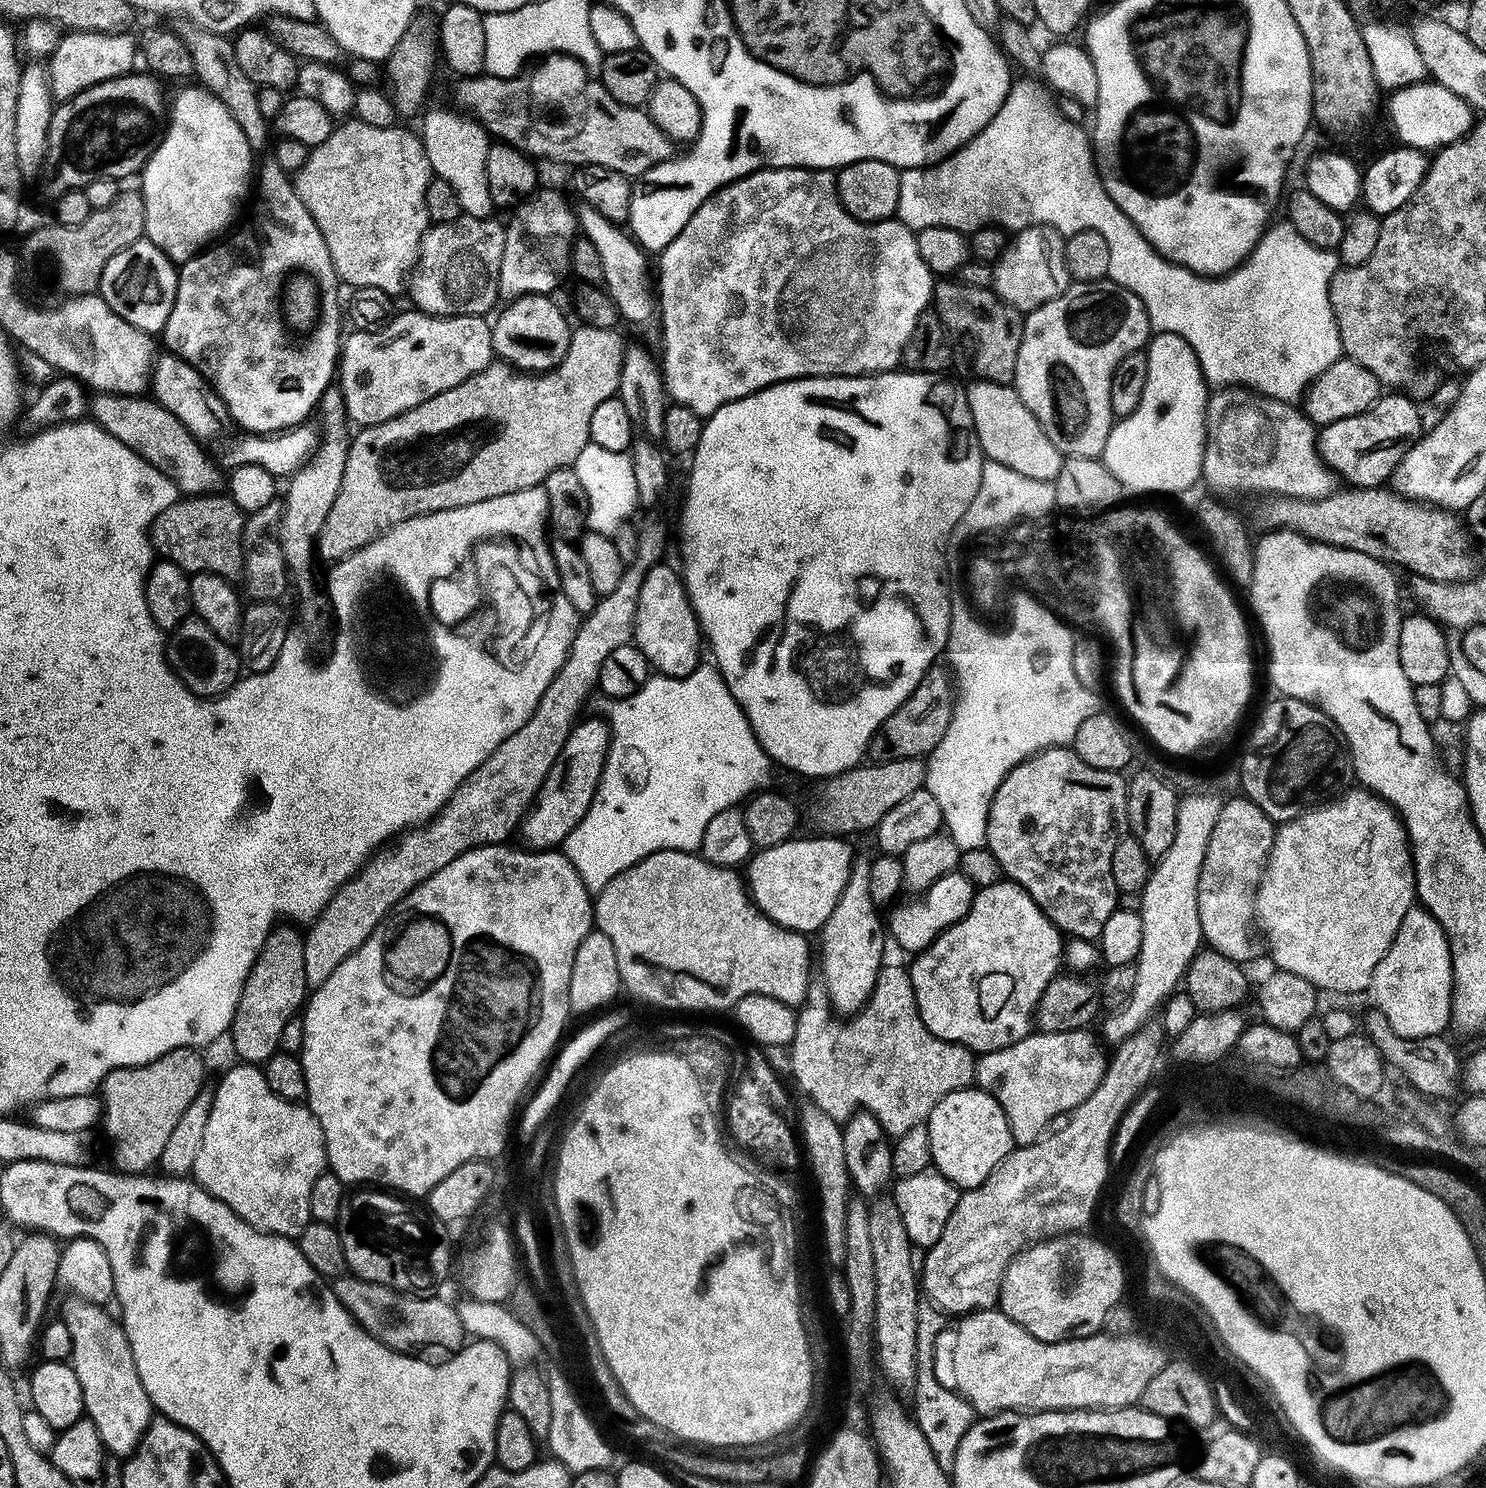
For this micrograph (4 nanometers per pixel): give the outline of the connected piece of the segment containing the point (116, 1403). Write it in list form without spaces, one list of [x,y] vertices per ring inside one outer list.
[[[68,1298],[64,1304],[62,1319],[70,1329],[72,1354],[70,1363],[78,1374],[82,1386],[82,1398],[87,1419],[98,1426],[105,1449],[119,1458],[131,1456],[146,1434],[148,1423],[154,1419],[152,1399],[138,1378],[138,1366],[134,1366],[134,1354],[123,1327],[112,1321],[107,1307],[92,1304],[89,1300]]]

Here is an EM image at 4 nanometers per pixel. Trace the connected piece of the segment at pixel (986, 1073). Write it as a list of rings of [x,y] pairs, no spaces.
[[[1036,1030],[1002,1050],[977,1055],[974,1084],[984,1092],[991,1092],[998,1106],[1002,1106],[1013,1141],[1020,1146],[1032,1144],[1056,1117],[1074,1111],[1102,1082],[1110,1061],[1108,1056],[1104,1057],[1103,1047],[1092,1030]]]

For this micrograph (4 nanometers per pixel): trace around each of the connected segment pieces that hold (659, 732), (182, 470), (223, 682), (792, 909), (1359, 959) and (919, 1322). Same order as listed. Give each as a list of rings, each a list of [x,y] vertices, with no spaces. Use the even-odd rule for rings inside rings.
[[[701,663],[700,667],[695,668],[688,676],[652,674],[644,686],[638,689],[634,695],[613,699],[608,705],[610,706],[608,713],[606,713],[606,719],[610,725],[612,737],[608,743],[608,757],[604,763],[600,785],[594,794],[594,802],[590,806],[586,818],[582,818],[582,822],[578,822],[578,826],[574,826],[574,830],[570,830],[570,834],[564,839],[562,845],[564,855],[567,856],[568,861],[574,866],[574,870],[578,870],[582,882],[587,886],[589,893],[592,894],[601,892],[606,886],[606,882],[610,882],[610,878],[622,874],[622,870],[634,866],[642,858],[646,858],[658,850],[696,852],[700,847],[702,838],[706,834],[706,826],[710,826],[710,818],[722,814],[722,810],[737,807],[749,794],[763,789],[767,785],[764,783],[768,780],[768,764],[770,765],[768,753],[760,745],[756,735],[752,733],[748,719],[744,717],[744,709],[740,707],[740,703],[730,694],[724,677],[720,675],[720,669],[716,667],[715,663]]]
[[[97,393],[89,401],[89,415],[93,423],[113,434],[128,449],[134,450],[144,461],[166,474],[183,495],[213,495],[224,484],[224,476],[217,463],[202,450],[196,437],[153,397]]]
[[[195,618],[184,620],[177,628],[171,629],[166,640],[166,659],[169,668],[196,696],[222,696],[242,676],[242,661],[237,649],[229,641],[218,638],[218,634],[214,634],[206,622]]]
[[[819,834],[813,840],[793,838],[773,848],[757,851],[746,865],[746,887],[752,900],[765,912],[775,924],[805,934],[819,933],[824,927],[826,918],[830,918],[830,910],[838,902],[842,890],[852,873],[854,851],[849,841],[831,834]]]
[[[1353,786],[1343,794],[1329,799],[1327,802],[1308,809],[1293,820],[1283,821],[1276,828],[1276,841],[1272,844],[1272,852],[1268,856],[1268,866],[1264,869],[1264,877],[1256,891],[1256,919],[1259,931],[1266,941],[1266,948],[1272,951],[1272,960],[1281,972],[1298,974],[1298,978],[1306,978],[1318,990],[1324,988],[1328,992],[1365,992],[1372,986],[1374,970],[1378,962],[1390,950],[1394,938],[1398,934],[1398,926],[1402,926],[1402,918],[1414,907],[1414,869],[1412,866],[1412,846],[1408,838],[1408,829],[1403,820],[1396,815],[1396,809],[1387,804],[1375,792],[1363,786]]]
[[[930,1302],[921,1303],[916,1309],[916,1376],[912,1387],[912,1394],[914,1394],[912,1417],[919,1429],[922,1430],[923,1437],[926,1438],[926,1442],[933,1450],[938,1464],[948,1472],[953,1466],[957,1446],[965,1436],[966,1430],[972,1423],[975,1423],[976,1411],[960,1393],[950,1391],[948,1387],[942,1386],[933,1370],[936,1340],[948,1326],[946,1320],[945,1313]]]

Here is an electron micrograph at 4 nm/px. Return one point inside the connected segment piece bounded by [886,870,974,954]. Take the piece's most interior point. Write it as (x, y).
(916, 924)

